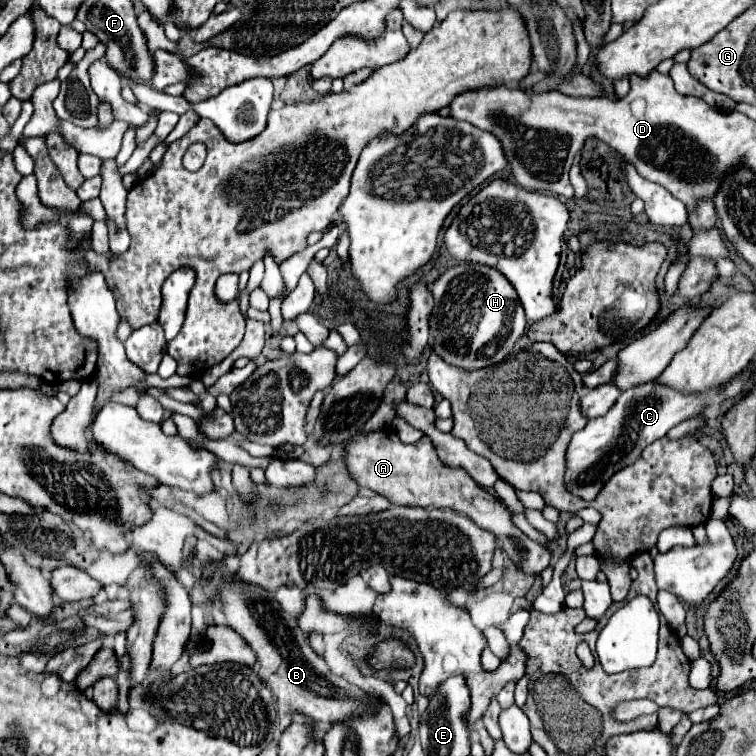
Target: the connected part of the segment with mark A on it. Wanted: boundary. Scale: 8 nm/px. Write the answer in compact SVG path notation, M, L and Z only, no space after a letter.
M376 431L368 435L356 435L354 441L346 447L346 465L350 475L360 487L368 487L384 497L388 497L394 505L422 505L422 507L440 507L452 509L470 517L480 529L490 531L502 543L504 553L514 561L518 569L526 575L540 575L550 565L550 551L542 545L536 545L528 535L524 535L512 521L512 513L500 499L496 499L490 491L478 487L470 475L462 469L446 467L428 437L406 445L396 437L388 437L388 431Z

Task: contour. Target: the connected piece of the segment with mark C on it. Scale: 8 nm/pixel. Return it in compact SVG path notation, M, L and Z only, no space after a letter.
M744 371L736 379L726 383L718 393L710 391L702 395L684 395L664 385L656 385L652 381L624 391L606 415L590 419L584 429L572 435L570 445L566 449L566 475L564 475L566 489L584 501L592 501L602 489L602 485L614 473L618 473L622 467L628 467L638 459L646 445L664 437L668 429L682 423L690 415L702 413L712 403L722 403L724 399L740 395L740 389L744 389L748 377L750 371Z

